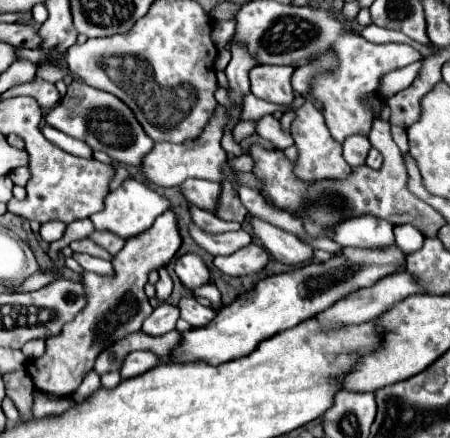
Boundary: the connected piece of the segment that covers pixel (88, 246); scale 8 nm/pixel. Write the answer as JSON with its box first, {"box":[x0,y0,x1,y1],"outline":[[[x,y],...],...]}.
{"box":[70,239,112,261],"outline":[[[92,239],[74,241],[74,243],[70,243],[70,249],[72,249],[72,251],[82,251],[82,253],[90,253],[90,255],[96,255],[96,257],[102,257],[102,259],[112,261],[112,255],[108,255],[108,253],[106,253],[100,245],[96,245]]]}

